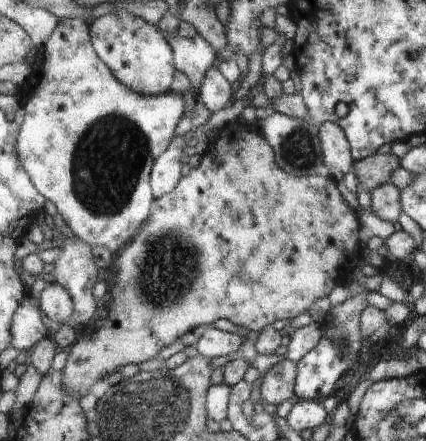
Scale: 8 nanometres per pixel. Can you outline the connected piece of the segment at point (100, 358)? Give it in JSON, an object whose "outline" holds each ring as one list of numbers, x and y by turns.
{"outline":[[76,17,76,19,68,19,61,18,60,25,54,31,54,35,50,37,50,39,45,43,43,47,38,48,37,57,33,61,35,63,35,70,32,75,30,75,29,83,33,84,32,93,29,95,28,101,25,103,24,107,27,111,26,119,24,125,22,126,22,135,18,137,18,149,20,149,20,159,22,159,22,163,26,165,26,169,28,169,30,175,33,176,34,183,37,184,38,189,42,191,42,193,46,196,46,199,50,199,57,206,58,212,62,215,63,219,67,222,67,225,73,230,75,235,78,235,80,239,84,239,86,243,90,243,92,247,107,247,112,253,116,260,114,266,111,268,112,272,116,273,118,279,114,279,112,285,110,285,110,290,112,292,112,305,110,310,108,311,108,316,105,318,105,323,98,329,98,331,94,331,94,333,90,333,90,335,86,335,83,338,80,337,80,341,74,345,72,349,68,351,69,357,67,361,67,365,64,368,65,377,64,381,66,382,66,389,74,395,74,397,80,397,80,399,84,399,86,395,92,393,92,387,96,387,100,381,105,381,104,378,111,373,118,372,122,367,130,364,140,364,142,362,148,362,150,359,154,359,156,355,159,355,162,349,172,345,174,343,178,343,177,340,181,337,184,337,187,333,198,329,198,327,202,327,203,325,210,325,214,323,214,321,218,321,218,319,229,319,234,324,238,326,246,328,248,331,262,331,267,326,270,326,274,321,278,319,288,319,293,320,294,317,304,313,304,311,308,311,310,309,310,305,314,303,314,299,322,299,322,297,328,297,328,293,336,287,336,285,340,285,340,283,345,283,348,280,348,275,352,273,352,257,354,257,354,267,358,267,360,265,360,255,362,255,362,249,360,249,360,243,358,243,358,229,360,229,360,225,358,225,358,219,356,219,356,213,344,203,344,199,342,199,342,195,338,193,338,187,334,185,334,179,331,176,324,175,290,175,289,172,284,171,281,167,278,167,276,161,276,153,273,151,273,146,269,143,268,140,265,139,265,136,262,134,256,133,256,131,250,131,250,124,247,124,245,120,241,117,237,117,232,121,226,122,226,124,220,128,220,134,215,139,215,142,209,146,208,151,203,156,203,161,198,165,198,167,194,169,190,169,188,175,183,176,182,181,180,181,180,185,172,191,172,193,168,193,168,195,164,195,164,197,160,197,157,199,157,196,154,193,153,189,153,169,157,159,164,155,166,151,169,150,169,147,173,145,174,138,177,136,177,129,180,126,182,119,185,118,186,113,186,101,184,95,178,94,170,89,168,93,164,93,164,95,142,95,142,93,136,93,136,91,132,91,130,87,127,87,116,75,114,75,114,71,111,71,110,67,104,63,104,59,102,59,101,55,98,53,97,48,93,43,93,35,92,35,92,26,86,23,86,19,84,17]]}

